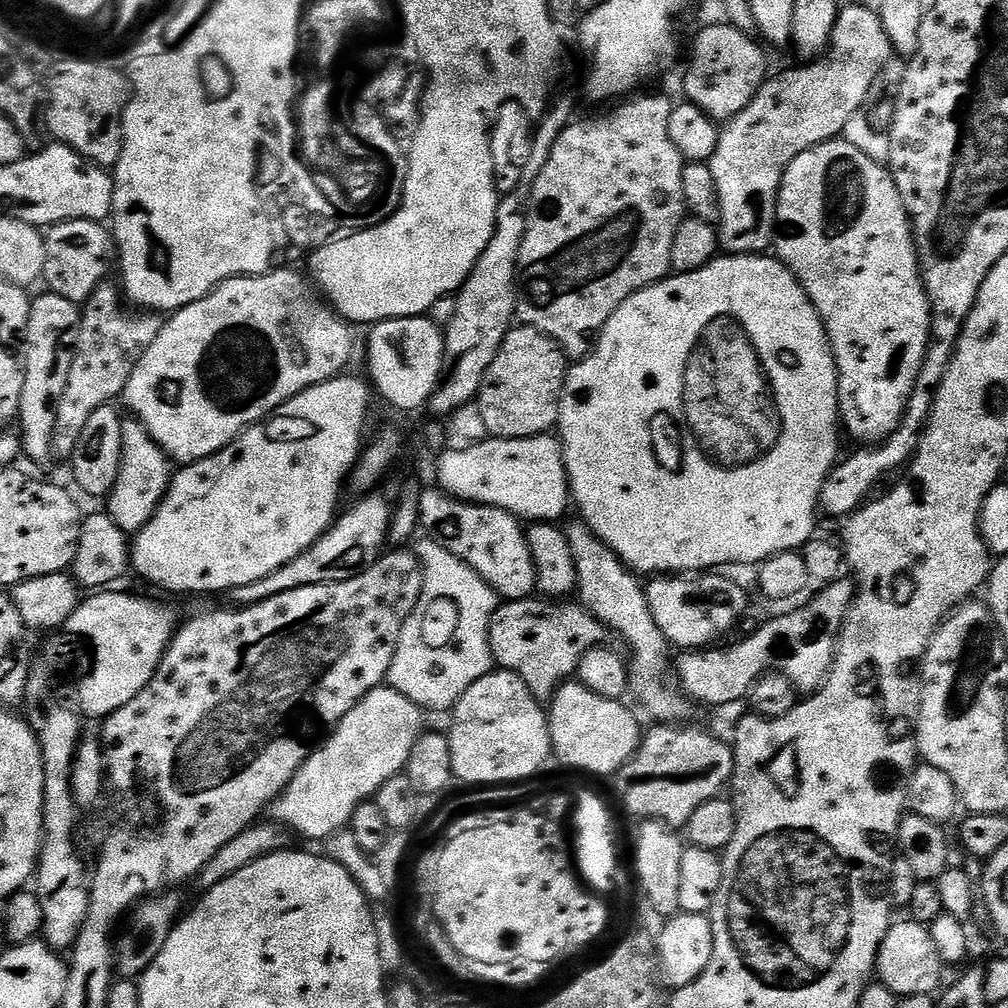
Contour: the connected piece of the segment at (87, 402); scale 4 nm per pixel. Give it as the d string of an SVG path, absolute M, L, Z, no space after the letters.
M112 282L99 284L80 308L80 329L72 353L70 378L66 378L66 390L62 394L62 402L58 402L58 414L54 422L52 450L57 457L71 458L82 429L94 415L94 410L123 397L126 382L130 382L130 374L134 374L134 366L150 342L154 342L154 338L158 338L164 329L164 320L157 313L136 310L131 316L127 310L122 303L121 289L117 285L115 288Z

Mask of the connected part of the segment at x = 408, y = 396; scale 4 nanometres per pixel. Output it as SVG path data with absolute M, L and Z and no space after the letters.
M427 315L407 316L382 320L379 324L371 325L368 336L368 372L373 389L392 408L400 412L416 412L423 409L431 398L440 380L440 371L444 365L444 332L441 325L435 324Z

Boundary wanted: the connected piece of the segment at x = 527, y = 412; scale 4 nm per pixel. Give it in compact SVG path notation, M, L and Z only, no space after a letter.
M513 326L484 375L478 407L489 437L501 440L551 433L560 419L560 396L570 361L559 346L537 328Z

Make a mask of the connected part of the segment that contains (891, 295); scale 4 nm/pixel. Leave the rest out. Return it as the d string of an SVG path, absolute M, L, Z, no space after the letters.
M843 138L828 140L824 144L814 146L794 158L782 178L782 186L776 203L776 227L774 229L774 252L781 264L785 264L796 276L802 290L810 298L814 310L824 323L832 353L836 359L838 374L838 398L840 399L840 419L845 433L860 440L861 445L871 446L887 440L890 433L900 425L906 406L910 402L910 394L918 382L918 374L922 370L922 362L928 353L932 338L932 304L924 290L924 279L920 277L920 263L916 257L916 237L912 235L912 221L906 206L902 202L902 194L898 194L898 186L894 182L891 171L885 165L874 162L874 158L866 158L858 146L850 146Z

